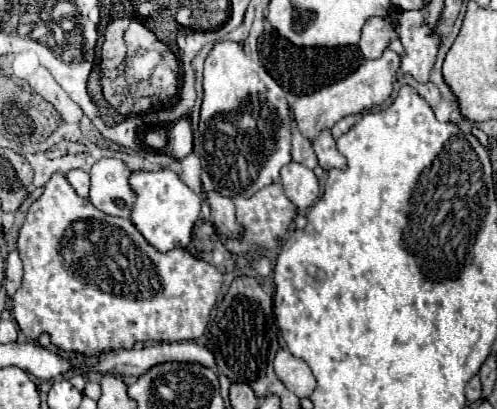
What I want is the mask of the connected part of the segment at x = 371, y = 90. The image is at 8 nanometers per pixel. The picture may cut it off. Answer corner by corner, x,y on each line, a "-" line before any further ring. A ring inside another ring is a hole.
385,50
381,58
367,60
361,64
353,74
349,74
345,80
339,80
323,90
313,92
311,96
293,96
291,98
291,110
297,114
297,128
305,138
315,138
317,132
325,128
333,128
335,122
339,122
343,116
359,114
363,110
371,110
379,104
383,104
393,90
393,80
399,70
401,56
393,50
-
297,102
297,104
295,104

